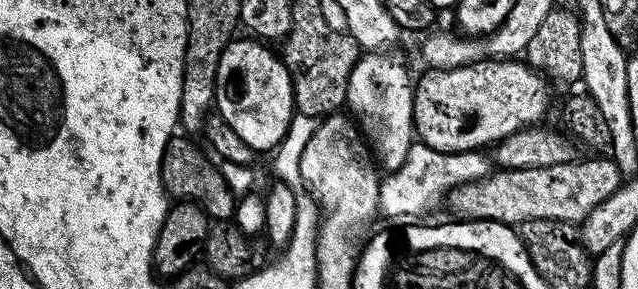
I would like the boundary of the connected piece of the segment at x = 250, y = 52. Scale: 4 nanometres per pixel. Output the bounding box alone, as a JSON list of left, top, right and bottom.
[213,40,296,151]

